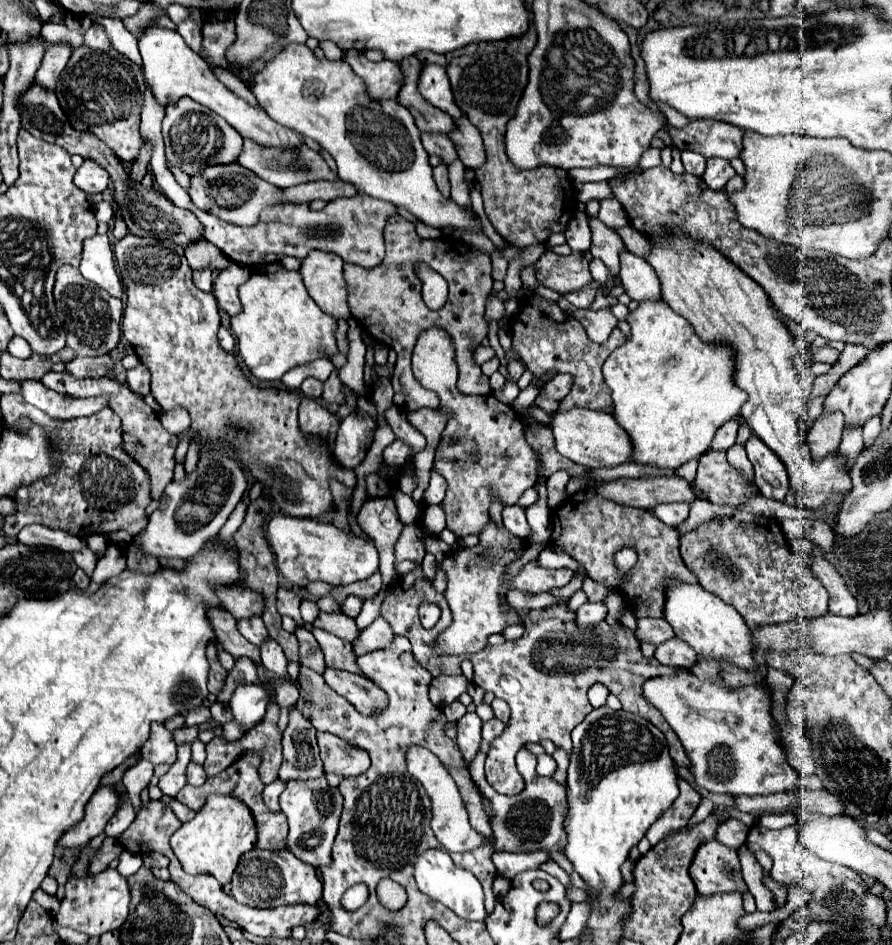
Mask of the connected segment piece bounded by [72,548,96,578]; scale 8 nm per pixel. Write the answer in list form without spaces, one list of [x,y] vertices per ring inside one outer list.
[[[84,548],[84,552],[74,552],[74,562],[92,578],[92,572],[94,572],[94,566],[96,566],[96,556],[90,548]]]

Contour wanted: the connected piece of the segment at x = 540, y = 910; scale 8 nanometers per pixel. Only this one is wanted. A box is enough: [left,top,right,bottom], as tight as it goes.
[536,902,560,924]

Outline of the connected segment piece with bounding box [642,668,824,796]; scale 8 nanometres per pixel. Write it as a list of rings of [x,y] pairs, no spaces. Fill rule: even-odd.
[[[678,668],[670,676],[656,676],[646,680],[642,690],[644,690],[644,698],[662,712],[666,722],[680,738],[690,758],[690,774],[694,776],[694,782],[700,788],[708,792],[730,794],[730,796],[772,794],[772,792],[788,792],[796,788],[806,788],[806,790],[824,788],[818,776],[800,778],[800,774],[792,770],[792,764],[788,764],[788,758],[784,756],[784,746],[780,744],[780,736],[774,730],[772,698],[766,692],[764,684],[748,684],[742,688],[732,688],[720,682],[700,680],[690,668]]]

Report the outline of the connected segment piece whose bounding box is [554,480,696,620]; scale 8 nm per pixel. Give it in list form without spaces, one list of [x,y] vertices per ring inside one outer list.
[[[594,480],[586,484],[584,494],[572,496],[568,500],[568,536],[554,536],[554,544],[558,544],[568,556],[572,556],[576,562],[580,562],[592,580],[614,588],[618,584],[618,570],[614,568],[614,552],[622,546],[630,544],[638,550],[638,562],[636,568],[628,576],[626,590],[630,598],[636,598],[636,608],[632,612],[636,618],[662,618],[662,606],[664,606],[664,576],[676,576],[682,582],[696,582],[696,576],[686,568],[686,564],[680,558],[678,552],[678,532],[676,528],[660,522],[650,510],[640,510],[624,504],[610,502],[602,496],[598,496],[592,488]]]

